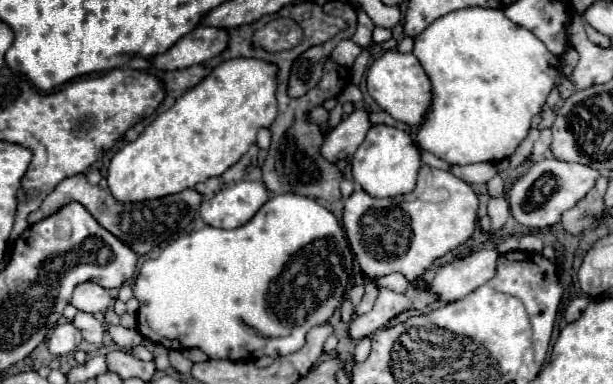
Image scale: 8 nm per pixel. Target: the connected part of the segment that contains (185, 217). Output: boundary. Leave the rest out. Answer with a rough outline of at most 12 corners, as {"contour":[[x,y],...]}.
{"contour":[[84,173],[64,179],[28,223],[68,201],[134,253],[176,237],[196,215],[200,193],[120,203]]}

